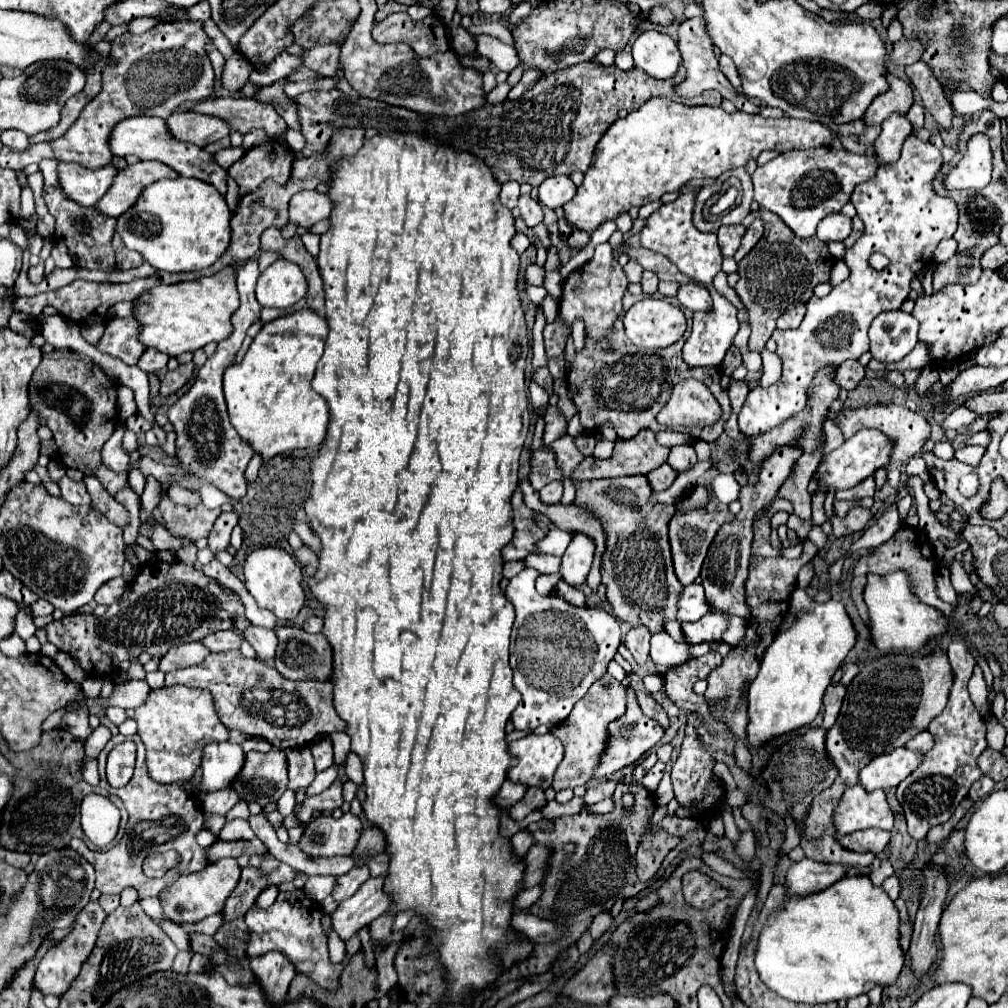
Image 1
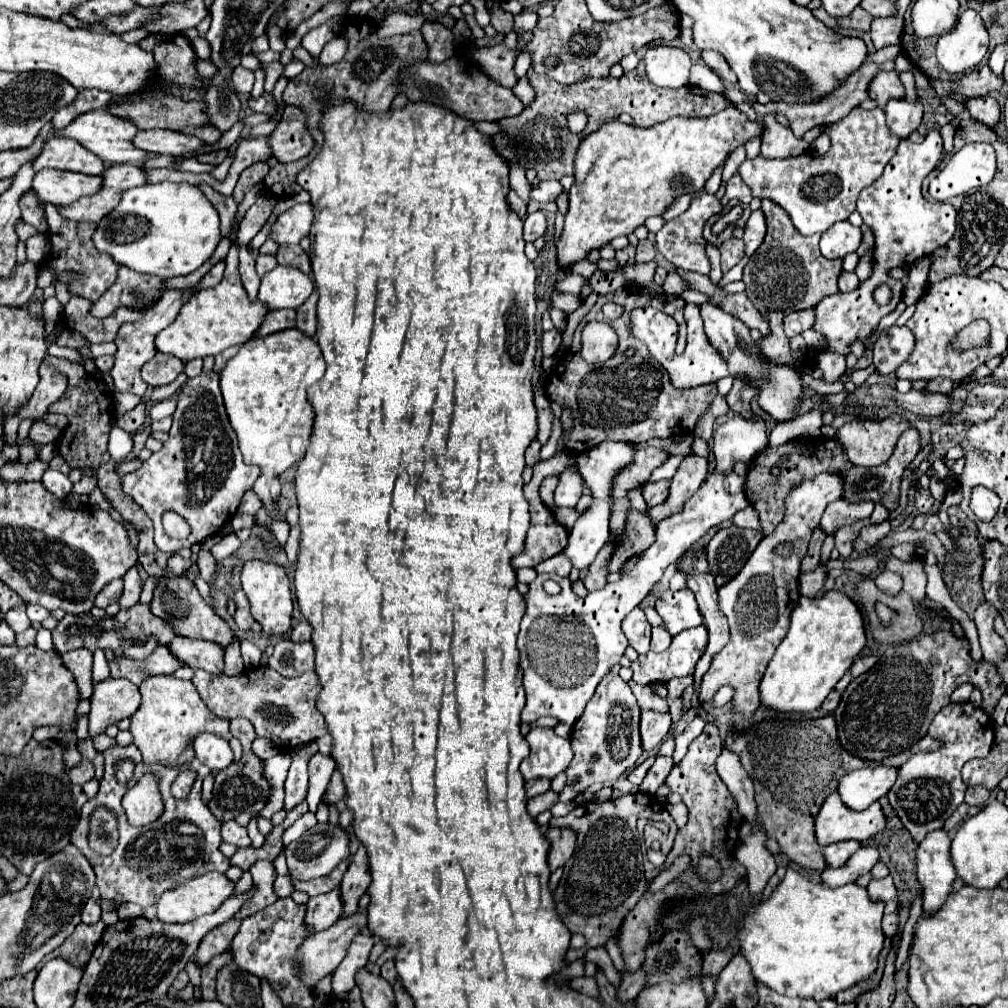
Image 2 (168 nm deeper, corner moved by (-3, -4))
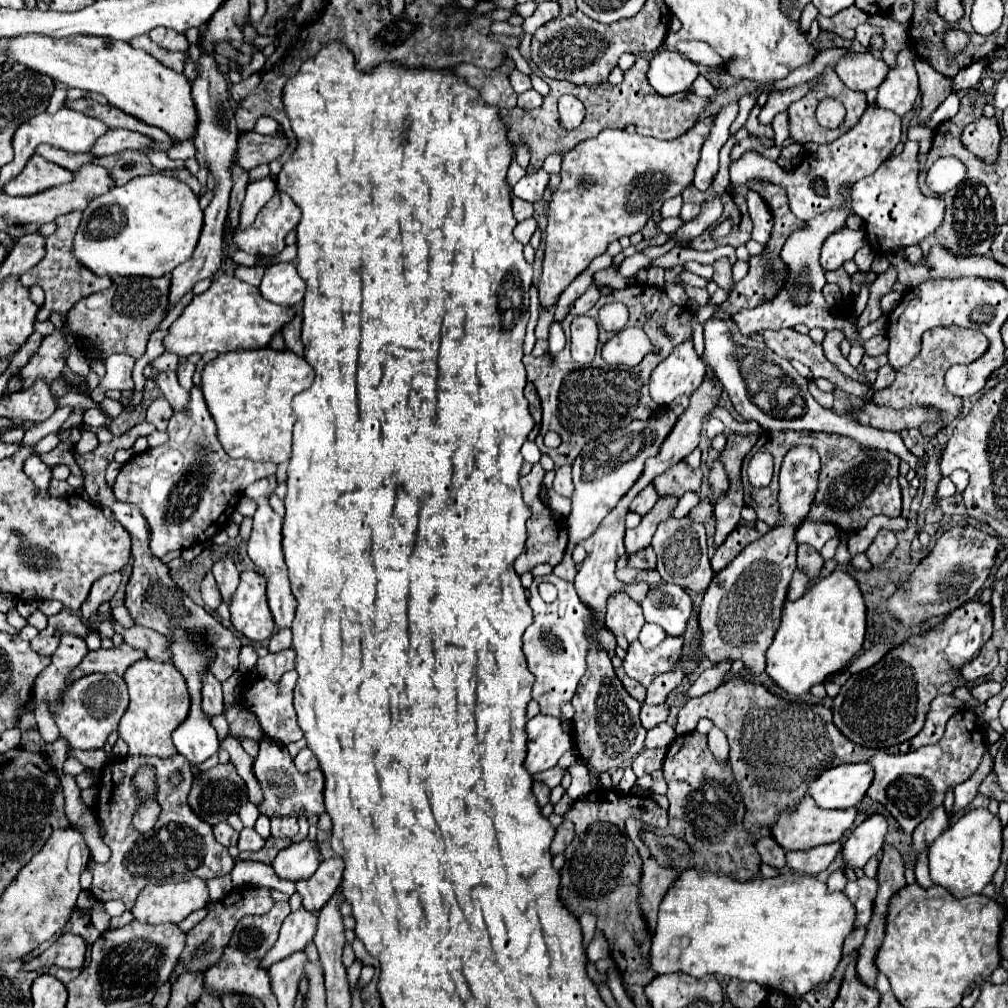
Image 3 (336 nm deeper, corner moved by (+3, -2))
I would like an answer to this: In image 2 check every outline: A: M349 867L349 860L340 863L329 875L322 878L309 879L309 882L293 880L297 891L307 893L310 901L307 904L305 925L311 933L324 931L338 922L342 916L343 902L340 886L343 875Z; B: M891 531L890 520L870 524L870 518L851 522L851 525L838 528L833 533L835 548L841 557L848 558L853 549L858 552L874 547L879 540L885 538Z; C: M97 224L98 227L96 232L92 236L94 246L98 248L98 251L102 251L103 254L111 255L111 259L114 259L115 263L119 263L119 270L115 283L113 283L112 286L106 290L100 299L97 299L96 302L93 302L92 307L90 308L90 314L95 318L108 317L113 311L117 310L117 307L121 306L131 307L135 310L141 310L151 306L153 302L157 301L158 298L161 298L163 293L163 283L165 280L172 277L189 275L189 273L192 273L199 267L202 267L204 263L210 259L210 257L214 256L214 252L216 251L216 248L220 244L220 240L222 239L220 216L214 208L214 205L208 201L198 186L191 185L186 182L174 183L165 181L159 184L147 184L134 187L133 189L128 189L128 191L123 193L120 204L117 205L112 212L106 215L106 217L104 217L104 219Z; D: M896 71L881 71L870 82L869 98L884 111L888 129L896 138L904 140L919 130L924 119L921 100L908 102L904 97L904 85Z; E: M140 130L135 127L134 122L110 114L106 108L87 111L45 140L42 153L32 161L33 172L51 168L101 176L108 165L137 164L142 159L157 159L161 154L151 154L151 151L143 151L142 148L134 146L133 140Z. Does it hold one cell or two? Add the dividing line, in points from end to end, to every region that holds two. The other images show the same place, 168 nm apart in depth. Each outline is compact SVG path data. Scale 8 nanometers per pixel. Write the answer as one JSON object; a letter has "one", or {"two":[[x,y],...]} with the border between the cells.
{"A":{"two":[[339,887],[336,886],[327,892],[310,897]]},"B":{"two":[[869,524],[866,524],[853,538],[853,548]]},"C":{"two":[[119,266],[124,265],[131,270],[157,275],[164,280]]},"D":{"two":[[905,98],[891,99],[883,109]]},"E":{"two":[[52,135],[75,138],[87,150],[94,152],[107,165]]}}

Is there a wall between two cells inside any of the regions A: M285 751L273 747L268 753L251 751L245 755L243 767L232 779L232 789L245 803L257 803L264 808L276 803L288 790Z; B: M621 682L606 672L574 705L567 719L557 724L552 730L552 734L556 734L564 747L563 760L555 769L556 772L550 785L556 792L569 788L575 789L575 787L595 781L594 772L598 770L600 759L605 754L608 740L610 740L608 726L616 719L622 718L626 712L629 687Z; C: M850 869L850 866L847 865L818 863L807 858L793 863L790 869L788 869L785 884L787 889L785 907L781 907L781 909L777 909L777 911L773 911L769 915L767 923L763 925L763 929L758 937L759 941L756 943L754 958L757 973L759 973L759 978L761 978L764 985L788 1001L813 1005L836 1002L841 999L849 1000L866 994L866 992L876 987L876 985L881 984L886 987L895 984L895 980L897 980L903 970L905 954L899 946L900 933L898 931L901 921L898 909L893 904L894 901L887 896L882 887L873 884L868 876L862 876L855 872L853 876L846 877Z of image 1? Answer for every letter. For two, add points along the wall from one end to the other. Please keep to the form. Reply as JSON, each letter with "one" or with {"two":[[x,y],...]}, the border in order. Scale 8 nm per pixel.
{"A":"one","B":"one","C":{"two":[[845,877],[839,878],[817,892],[787,897]]}}

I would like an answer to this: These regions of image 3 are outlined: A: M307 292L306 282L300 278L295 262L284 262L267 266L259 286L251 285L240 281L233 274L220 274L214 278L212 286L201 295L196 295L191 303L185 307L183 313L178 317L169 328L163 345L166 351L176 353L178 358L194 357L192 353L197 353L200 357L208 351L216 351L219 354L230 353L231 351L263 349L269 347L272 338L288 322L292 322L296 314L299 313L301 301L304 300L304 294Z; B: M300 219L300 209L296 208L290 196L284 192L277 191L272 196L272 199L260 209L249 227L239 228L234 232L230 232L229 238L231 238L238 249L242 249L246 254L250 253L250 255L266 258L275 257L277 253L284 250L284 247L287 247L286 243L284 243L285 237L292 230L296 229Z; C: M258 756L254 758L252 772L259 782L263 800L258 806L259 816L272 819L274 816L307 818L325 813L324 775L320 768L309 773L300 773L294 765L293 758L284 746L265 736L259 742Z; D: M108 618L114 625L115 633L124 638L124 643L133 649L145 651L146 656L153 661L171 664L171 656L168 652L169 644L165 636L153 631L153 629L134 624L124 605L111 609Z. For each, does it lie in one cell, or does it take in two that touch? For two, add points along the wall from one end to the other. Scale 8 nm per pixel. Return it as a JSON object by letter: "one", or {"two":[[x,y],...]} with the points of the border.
{"A":{"two":[[259,286],[259,291],[268,300],[295,308]]},"B":"one","C":"one","D":{"two":[[110,615],[127,628],[135,624]]}}

